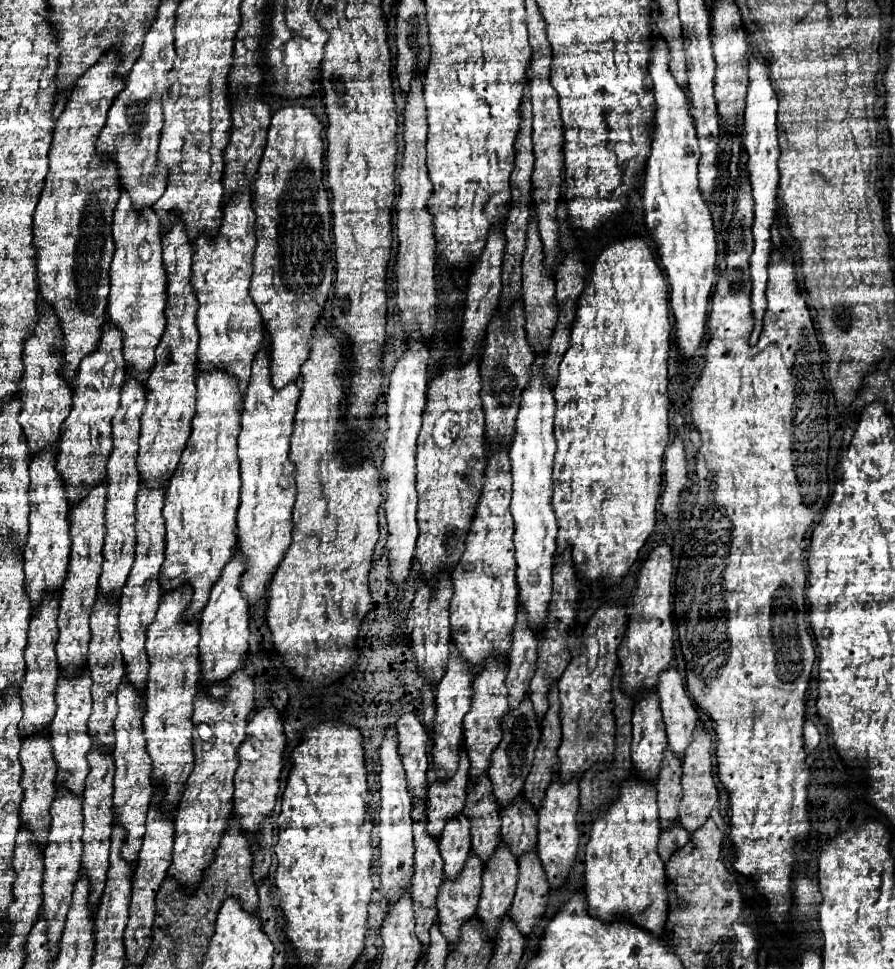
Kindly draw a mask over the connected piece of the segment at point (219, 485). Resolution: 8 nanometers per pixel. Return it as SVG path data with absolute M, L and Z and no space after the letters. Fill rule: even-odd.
M223 370L199 372L197 374L197 410L191 422L191 436L187 448L181 454L177 470L169 480L165 494L165 528L167 528L167 550L165 566L181 562L185 572L173 580L159 578L161 590L171 592L177 586L191 586L193 598L183 614L183 620L199 618L199 612L209 600L213 584L219 580L225 564L233 556L237 542L235 536L235 514L239 508L239 460L237 460L237 436L239 436L239 384L233 376Z

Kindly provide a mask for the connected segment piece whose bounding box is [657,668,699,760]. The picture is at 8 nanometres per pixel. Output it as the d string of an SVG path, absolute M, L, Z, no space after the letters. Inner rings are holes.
M669 668L661 674L657 696L661 702L663 722L667 726L667 740L669 750L683 760L687 746L693 740L693 730L697 726L697 710L683 686L683 678L679 676L677 668Z

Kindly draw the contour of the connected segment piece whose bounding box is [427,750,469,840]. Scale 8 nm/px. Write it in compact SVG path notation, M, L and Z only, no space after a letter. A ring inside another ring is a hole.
M465 750L459 754L459 768L449 782L433 782L429 788L427 802L427 832L435 840L441 836L441 828L445 828L445 820L453 816L453 812L463 812L465 806L465 784L469 782L469 758Z

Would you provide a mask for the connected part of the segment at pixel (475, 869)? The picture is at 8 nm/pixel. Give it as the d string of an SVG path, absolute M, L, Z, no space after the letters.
M469 854L467 864L457 880L445 880L439 896L437 896L437 908L439 908L439 928L445 940L451 944L457 944L457 932L461 932L461 924L469 920L469 916L477 914L477 904L481 896L481 860L477 856Z

